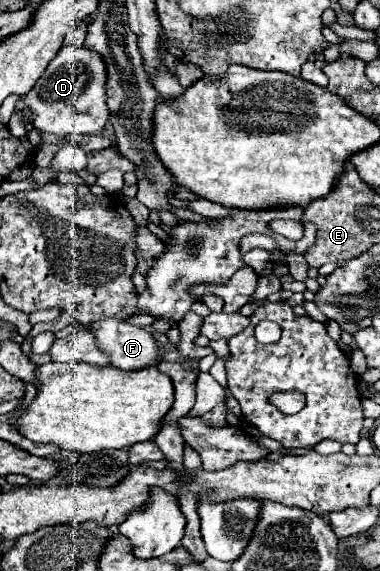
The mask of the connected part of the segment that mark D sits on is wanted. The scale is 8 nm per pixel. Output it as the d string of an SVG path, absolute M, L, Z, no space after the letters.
M63 46L31 92L23 96L25 106L35 114L33 126L41 132L51 132L63 138L69 134L101 132L109 118L109 108L105 104L105 80L105 64L99 54L87 48Z

